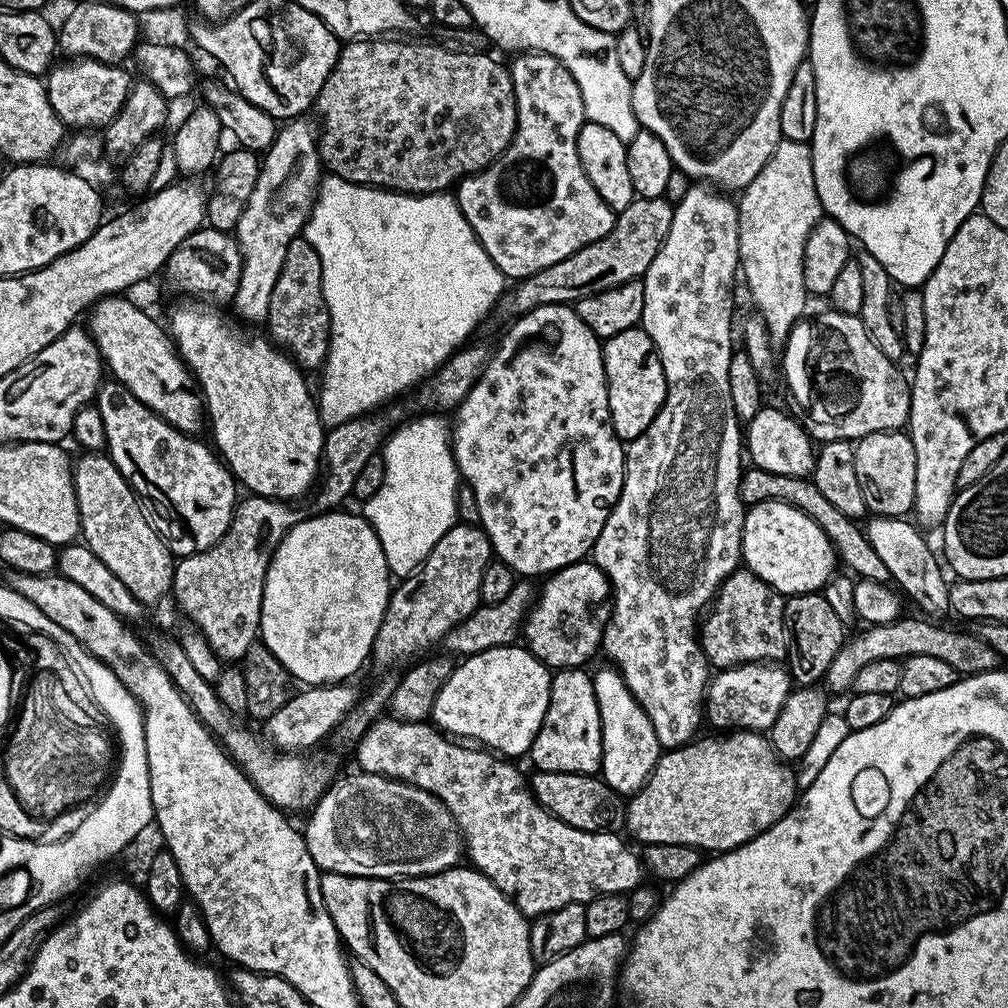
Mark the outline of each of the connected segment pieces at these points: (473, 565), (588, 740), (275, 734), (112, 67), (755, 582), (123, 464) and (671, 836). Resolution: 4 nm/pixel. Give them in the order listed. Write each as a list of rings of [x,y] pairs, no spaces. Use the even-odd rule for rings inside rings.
[[[453,524],[450,530],[446,530],[446,534],[442,534],[442,538],[438,538],[438,546],[430,550],[423,564],[412,575],[403,577],[397,583],[400,584],[397,588],[395,585],[391,589],[384,617],[372,643],[371,663],[381,664],[384,668],[392,668],[395,664],[407,665],[421,654],[427,653],[424,652],[427,648],[439,645],[447,632],[454,630],[454,626],[458,626],[466,618],[470,618],[474,610],[480,607],[482,570],[486,570],[486,566],[491,564],[493,559],[492,543],[479,524]]]
[[[583,667],[562,668],[553,675],[546,718],[532,743],[532,768],[542,772],[565,772],[595,776],[602,762],[602,722],[594,698],[593,673]]]
[[[348,682],[317,684],[300,690],[304,692],[297,691],[286,706],[281,706],[275,714],[270,714],[268,720],[263,721],[262,728],[268,731],[267,739],[282,753],[307,753],[307,748],[322,743],[328,735],[331,737],[344,721],[344,715],[356,705],[358,692],[350,685]]]
[[[68,58],[63,62],[65,64],[57,63],[46,76],[48,97],[54,114],[58,114],[60,121],[69,129],[100,130],[111,124],[130,94],[134,76],[127,72],[127,67],[119,64],[103,64],[83,58]]]
[[[743,566],[720,583],[698,628],[700,649],[713,669],[735,664],[780,662],[789,655],[788,627],[784,621],[785,597]]]
[[[101,383],[94,405],[101,415],[102,426],[105,427],[107,455],[112,457],[120,473],[128,479],[128,484],[137,497],[145,501],[148,499],[152,503],[157,516],[155,519],[168,527],[168,532],[165,531],[163,537],[173,557],[189,556],[219,542],[230,526],[232,511],[238,503],[237,481],[219,455],[207,443],[204,445],[202,441],[196,440],[200,438],[187,432],[179,432],[163,418],[156,416],[145,404],[138,402],[138,398],[134,398],[134,394],[130,394],[124,384]]]
[[[732,730],[727,734],[712,735],[716,736],[708,736],[705,740],[703,738],[697,738],[690,741],[689,744],[683,744],[680,748],[670,748],[661,751],[654,770],[648,776],[648,781],[638,791],[633,792],[627,801],[626,829],[628,828],[629,833],[627,832],[627,835],[629,837],[632,835],[634,839],[641,840],[640,844],[644,846],[656,843],[676,843],[703,850],[705,853],[708,851],[708,854],[719,854],[721,852],[729,852],[746,842],[750,842],[755,836],[762,834],[770,826],[777,824],[786,815],[788,809],[795,805],[798,799],[795,771],[776,755],[776,751],[772,748],[771,739],[767,735],[739,730]]]

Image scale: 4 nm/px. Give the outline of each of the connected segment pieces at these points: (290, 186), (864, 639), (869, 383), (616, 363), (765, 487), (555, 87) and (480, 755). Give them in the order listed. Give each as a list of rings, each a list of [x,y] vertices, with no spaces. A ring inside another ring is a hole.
[[[293,118],[287,121],[277,131],[268,151],[263,153],[258,182],[254,182],[254,194],[250,194],[250,202],[246,202],[246,210],[242,210],[242,218],[238,218],[238,226],[234,229],[242,254],[242,278],[238,282],[234,307],[242,319],[260,325],[267,321],[270,298],[274,295],[278,274],[282,274],[282,262],[286,262],[286,250],[290,250],[290,242],[297,240],[304,231],[308,216],[312,213],[312,206],[316,203],[321,179],[317,125],[312,125],[308,118]]]
[[[902,616],[894,623],[875,624],[865,627],[864,631],[854,638],[849,637],[834,656],[830,669],[824,679],[825,689],[833,695],[847,693],[852,686],[858,670],[862,670],[868,662],[882,660],[905,660],[911,656],[929,655],[946,662],[957,675],[976,675],[978,673],[995,671],[999,667],[1000,659],[996,651],[986,642],[982,642],[975,633],[958,632],[950,628],[938,626],[935,621],[917,616],[907,618]]]
[[[840,316],[838,322],[846,328],[847,334],[850,336],[850,366],[832,366],[832,368],[846,368],[846,370],[854,368],[852,374],[864,379],[864,384],[861,385],[863,392],[860,404],[856,404],[856,398],[854,398],[854,406],[860,406],[856,412],[858,419],[854,420],[854,416],[852,416],[852,420],[842,422],[842,428],[852,426],[852,432],[857,433],[857,440],[875,432],[894,432],[903,429],[907,425],[910,414],[909,381],[905,377],[903,380],[893,360],[886,354],[882,354],[882,350],[878,350],[878,346],[874,346],[874,342],[870,338],[870,334],[866,334],[859,316]]]
[[[637,326],[622,330],[622,334],[614,334],[603,341],[602,347],[612,428],[621,442],[631,442],[638,439],[660,413],[668,393],[666,374],[662,370],[658,350],[644,328]]]
[[[748,466],[740,473],[740,500],[744,505],[751,506],[761,504],[767,500],[777,500],[786,502],[798,510],[802,510],[830,538],[830,542],[836,551],[837,561],[844,564],[853,577],[861,580],[873,580],[882,584],[888,584],[890,577],[882,566],[882,558],[874,551],[874,546],[870,546],[868,533],[857,521],[846,518],[846,514],[841,514],[822,493],[818,491],[818,486],[807,476],[791,476],[790,474],[770,474],[770,470],[762,470],[755,466]]]
[[[522,52],[513,60],[516,61],[510,64],[510,71],[516,99],[516,137],[494,163],[459,181],[454,195],[466,222],[470,222],[494,266],[498,266],[509,281],[519,282],[602,238],[616,225],[616,216],[598,190],[594,190],[586,170],[580,165],[580,157],[572,154],[576,150],[578,134],[586,123],[582,94],[578,82],[574,82],[574,74],[570,74],[558,58],[545,52]],[[528,168],[548,168],[541,188],[535,188],[536,180],[528,176]]]
[[[381,718],[368,729],[364,737],[355,745],[356,760],[359,771],[374,772],[378,776],[389,776],[391,780],[401,780],[407,784],[418,786],[422,790],[426,790],[432,796],[437,796],[439,800],[448,807],[450,814],[456,820],[457,826],[460,827],[460,834],[464,841],[466,856],[470,859],[471,867],[477,872],[481,872],[490,882],[494,882],[494,886],[498,886],[498,890],[502,890],[502,894],[506,894],[508,899],[515,904],[516,909],[523,916],[535,918],[545,916],[548,912],[558,910],[567,904],[587,904],[589,900],[598,898],[599,896],[610,896],[613,894],[627,894],[635,890],[646,876],[646,869],[642,863],[641,857],[636,856],[630,849],[624,845],[625,837],[617,834],[612,830],[589,830],[587,827],[575,828],[572,822],[568,820],[559,820],[557,816],[549,814],[545,808],[536,801],[536,797],[532,795],[532,790],[526,776],[523,776],[518,769],[515,768],[511,759],[505,758],[491,750],[485,750],[480,746],[469,746],[464,742],[457,742],[455,739],[449,738],[439,728],[428,722],[412,722],[410,720],[397,720],[395,718]]]

